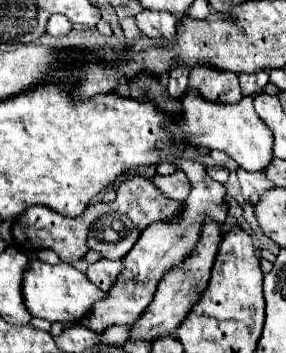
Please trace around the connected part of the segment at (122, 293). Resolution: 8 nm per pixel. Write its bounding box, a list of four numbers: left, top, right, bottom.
[82,156,226,332]

